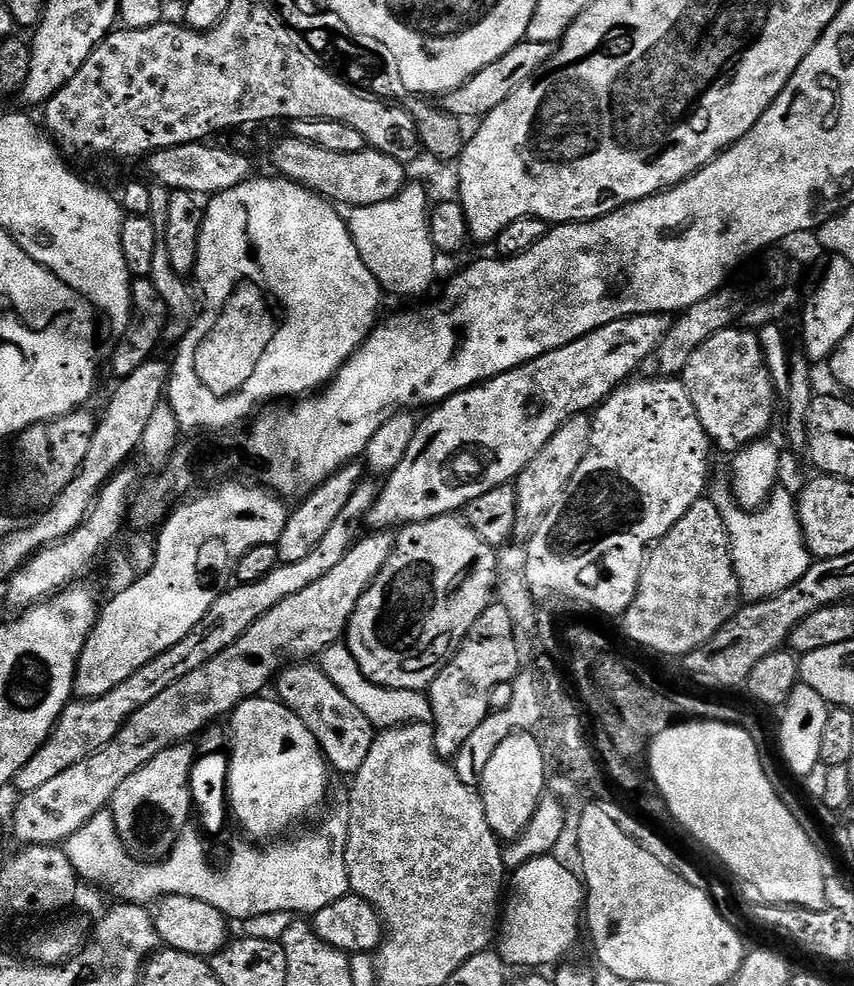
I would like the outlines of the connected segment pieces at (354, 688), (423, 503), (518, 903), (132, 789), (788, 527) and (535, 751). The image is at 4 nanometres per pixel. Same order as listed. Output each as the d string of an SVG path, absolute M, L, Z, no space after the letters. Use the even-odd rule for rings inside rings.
M347 643L331 644L322 654L322 667L338 690L342 690L342 694L346 694L346 698L350 698L350 702L354 702L354 706L358 706L358 710L362 710L362 714L366 714L368 721L377 729L395 728L398 724L427 724L432 719L432 704L428 701L427 691L394 690L378 686L364 676Z
M664 314L628 316L625 320L610 322L558 350L454 394L443 404L433 407L429 411L432 413L417 423L414 442L410 442L410 450L406 450L403 462L387 477L388 485L379 491L376 505L368 512L367 523L376 530L396 530L406 524L459 513L472 500L490 490L511 485L520 471L535 458L538 450L554 438L569 416L591 413L627 381L633 375L631 372L635 368L637 371L663 342L669 327L669 317Z
M551 855L538 856L526 861L511 873L510 887L506 892L506 911L502 916L502 931L498 936L498 951L505 965L521 964L524 968L532 968L528 970L540 970L543 964L559 965L580 936L582 913L585 908L586 889L581 877L570 873Z
M185 742L162 750L162 754L150 758L150 762L146 762L146 766L142 766L142 770L130 774L130 778L126 778L126 782L122 782L122 786L118 786L118 790L114 794L110 811L116 820L116 829L128 851L137 860L159 862L168 859L168 855L172 853L172 847L189 827L188 819L194 816L191 790L194 753L192 754L191 747L193 748L191 743Z
M720 484L710 492L710 499L722 514L732 547L732 561L736 577L740 579L740 591L745 601L765 600L777 596L782 590L794 586L802 574L814 562L804 541L800 515L796 512L797 501L788 492L776 490L764 507L748 511L737 504L731 487Z
M531 731L515 732L506 738L506 742L498 745L498 750L490 757L486 766L486 774L482 774L482 782L478 786L482 806L486 810L486 822L490 822L490 830L504 842L515 842L527 830L535 812L539 808L541 800L546 795L544 783L548 780L549 765L542 754L542 746L539 739Z

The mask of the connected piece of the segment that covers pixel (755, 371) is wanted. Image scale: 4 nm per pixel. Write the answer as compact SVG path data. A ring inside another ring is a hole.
M733 326L706 338L706 342L690 354L682 379L708 437L719 451L721 448L735 454L766 436L773 427L778 391L772 384L755 331Z

